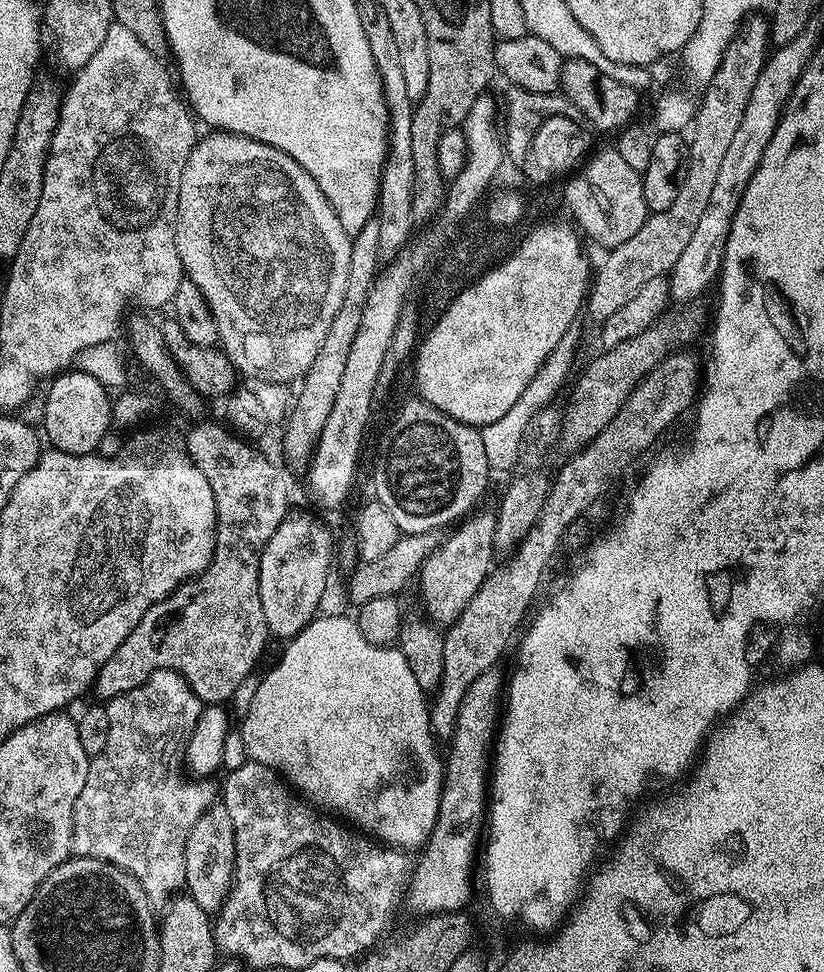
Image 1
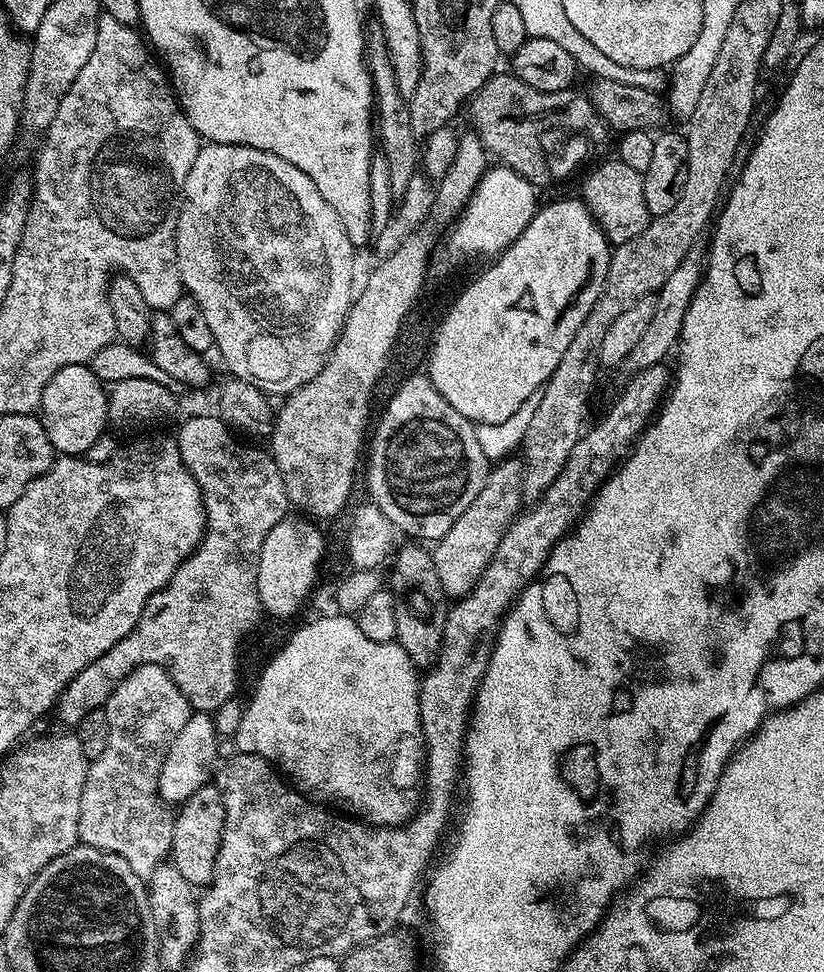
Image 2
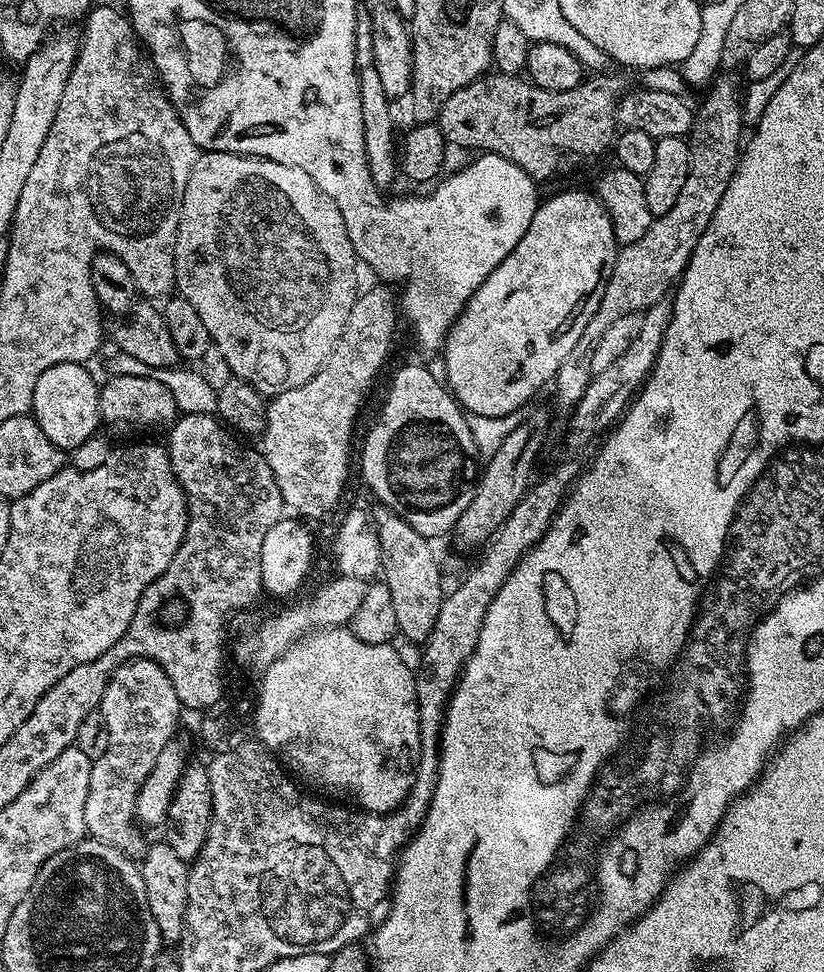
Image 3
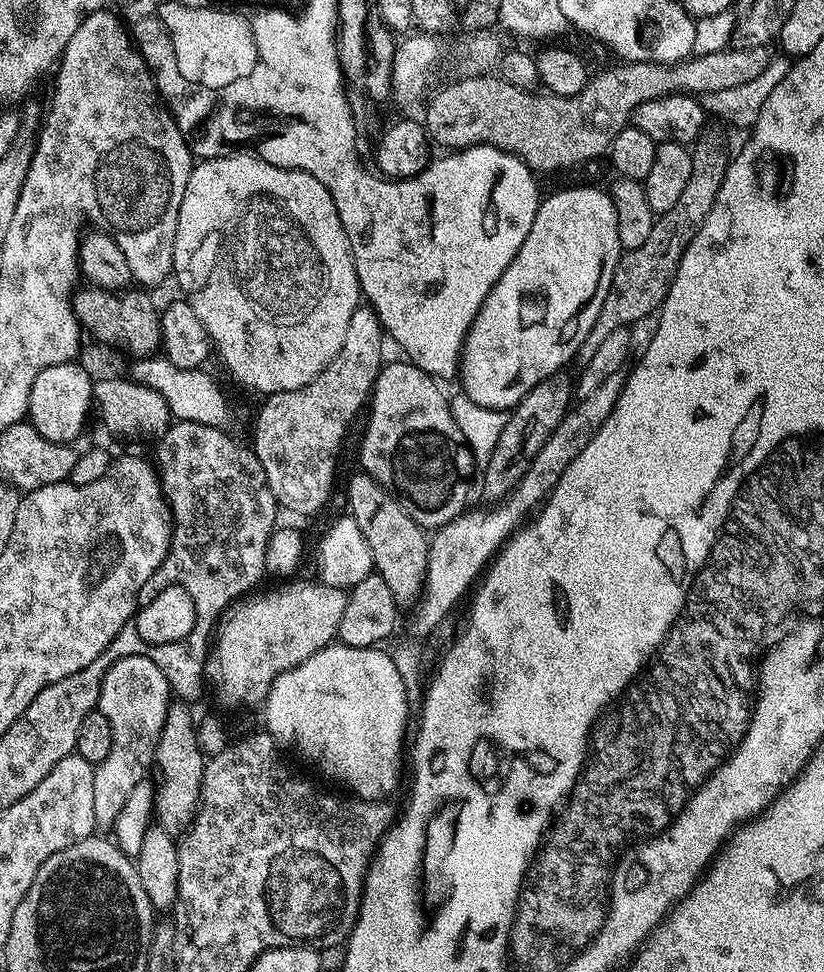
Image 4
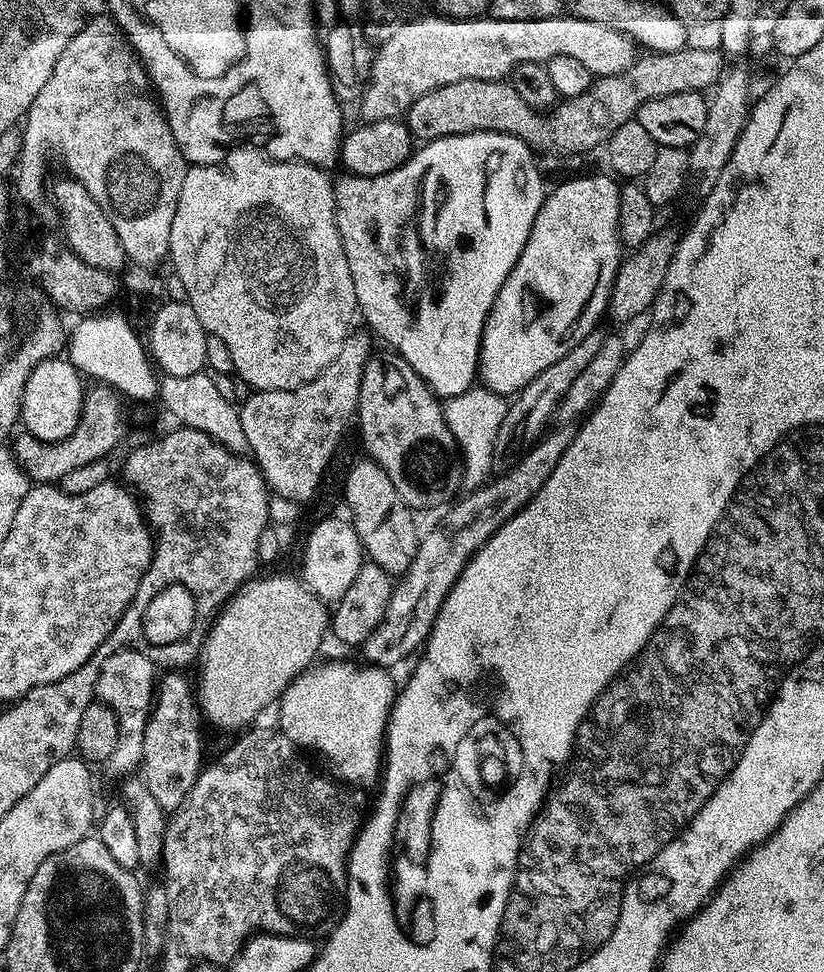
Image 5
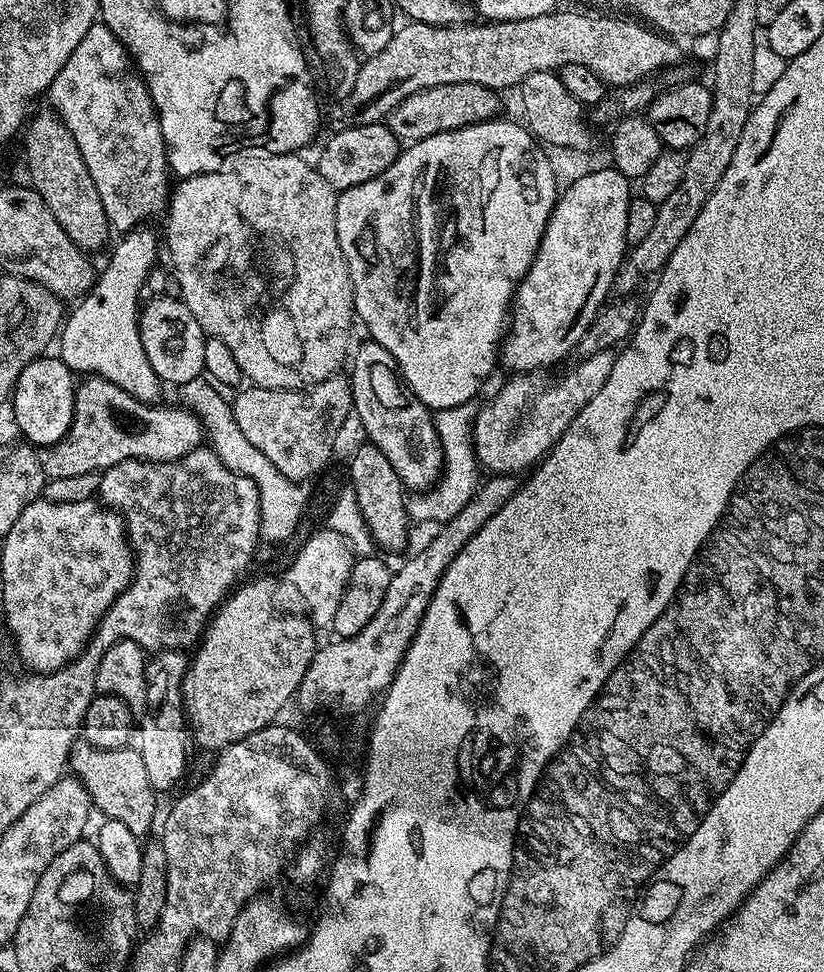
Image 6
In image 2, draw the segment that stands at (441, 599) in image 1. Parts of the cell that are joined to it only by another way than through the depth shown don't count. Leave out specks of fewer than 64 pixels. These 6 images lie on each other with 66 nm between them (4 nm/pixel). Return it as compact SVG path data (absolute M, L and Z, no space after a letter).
M511 456L497 461L488 471L486 482L470 506L459 515L450 530L438 540L431 551L433 564L445 595L459 599L470 591L489 565L490 558L522 506L521 474L523 461Z

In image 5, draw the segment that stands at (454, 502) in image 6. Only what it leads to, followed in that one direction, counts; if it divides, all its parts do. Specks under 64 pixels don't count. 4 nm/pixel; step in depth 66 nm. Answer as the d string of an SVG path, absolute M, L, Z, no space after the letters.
M473 386L462 394L447 397L442 407L444 421L450 434L456 439L456 446L462 457L463 487L468 490L481 488L493 475L492 462L494 463L496 455L495 438L508 410L505 397L491 392L489 388Z

